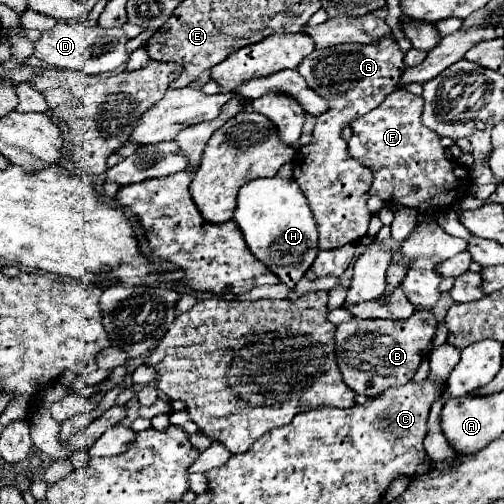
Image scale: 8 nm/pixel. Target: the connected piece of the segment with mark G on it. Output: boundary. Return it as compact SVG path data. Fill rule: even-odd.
M381 37L371 43L347 43L315 49L297 69L305 77L307 85L331 103L331 111L319 115L311 143L299 147L293 159L293 177L313 209L319 227L319 247L323 251L357 243L367 235L371 221L367 199L373 173L349 157L347 141L341 137L341 129L349 125L351 119L375 109L391 91L399 87L399 77L405 69L403 57L405 55L393 37Z

